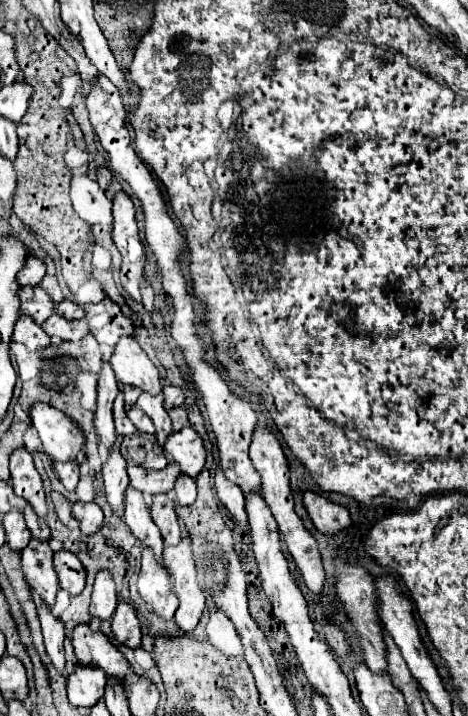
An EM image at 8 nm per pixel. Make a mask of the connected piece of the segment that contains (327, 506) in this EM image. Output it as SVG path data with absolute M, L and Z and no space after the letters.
M307 491L303 495L303 505L313 521L313 527L325 535L335 535L351 525L349 511L343 505L329 503L325 497Z

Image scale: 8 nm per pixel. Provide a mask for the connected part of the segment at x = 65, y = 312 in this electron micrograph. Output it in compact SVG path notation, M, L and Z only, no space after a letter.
M63 299L63 301L57 305L57 315L65 317L65 319L69 319L69 321L71 321L71 319L81 319L81 317L85 315L85 309L83 309L81 305L69 301L69 299Z

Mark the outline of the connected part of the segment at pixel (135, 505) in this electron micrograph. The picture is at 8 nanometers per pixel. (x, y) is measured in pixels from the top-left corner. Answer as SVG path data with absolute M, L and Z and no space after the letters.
M131 485L125 489L125 515L123 517L125 517L125 523L131 529L131 533L137 539L141 539L143 545L151 547L153 553L157 555L157 559L161 559L163 557L161 531L151 519L145 495Z

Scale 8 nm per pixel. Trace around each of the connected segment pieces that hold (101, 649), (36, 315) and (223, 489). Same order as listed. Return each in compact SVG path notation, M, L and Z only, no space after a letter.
M79 623L71 633L71 643L81 665L101 667L103 671L107 671L107 675L125 679L131 665L117 651L111 639L103 635L103 631L93 629L89 623Z
M39 285L21 287L19 289L19 299L21 299L21 313L29 313L37 325L47 321L55 313L53 299Z
M217 469L215 473L215 489L217 489L217 497L219 501L231 511L231 515L243 525L249 527L247 523L247 513L245 513L245 499L241 489L235 483L227 483L225 475L221 475L221 469Z

